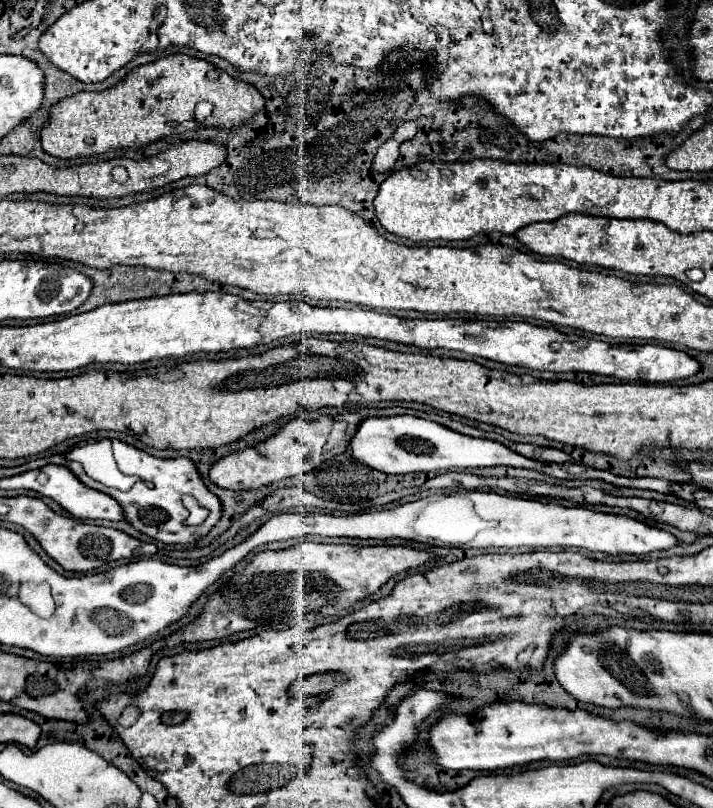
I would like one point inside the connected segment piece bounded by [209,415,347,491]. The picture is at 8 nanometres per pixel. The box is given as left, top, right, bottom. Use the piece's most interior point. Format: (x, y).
(299, 446)

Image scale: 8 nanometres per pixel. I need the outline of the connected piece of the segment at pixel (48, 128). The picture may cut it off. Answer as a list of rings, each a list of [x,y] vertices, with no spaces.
[[[183,53],[161,57],[153,63],[135,67],[123,81],[119,81],[113,89],[101,91],[101,93],[75,93],[71,97],[65,97],[61,103],[55,103],[49,111],[49,123],[41,129],[41,145],[49,155],[61,157],[61,159],[73,159],[73,157],[85,157],[85,155],[101,155],[111,149],[127,149],[127,147],[143,147],[151,141],[157,141],[161,137],[169,137],[173,133],[193,131],[201,127],[195,121],[195,105],[199,101],[213,103],[213,113],[205,119],[203,127],[241,127],[245,119],[249,119],[255,111],[263,107],[261,93],[239,79],[233,79],[229,73],[219,71],[219,79],[209,79],[207,71],[211,69],[211,63],[189,57]]]

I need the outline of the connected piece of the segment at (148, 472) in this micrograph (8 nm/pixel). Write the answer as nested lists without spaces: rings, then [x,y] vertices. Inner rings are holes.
[[[113,439],[113,447],[115,447],[115,459],[117,465],[123,473],[129,475],[137,475],[141,477],[141,481],[145,483],[153,483],[153,487],[131,487],[129,493],[121,493],[115,489],[109,489],[105,493],[109,493],[123,509],[127,521],[141,533],[149,535],[155,541],[161,543],[169,543],[169,545],[185,545],[191,543],[195,539],[195,535],[205,535],[221,517],[221,501],[205,487],[203,479],[197,473],[197,467],[191,463],[191,459],[187,457],[179,457],[179,459],[157,459],[153,455],[147,455],[141,449],[135,449],[133,445],[127,445],[119,439]],[[189,493],[195,497],[195,501],[201,507],[209,509],[209,517],[199,525],[199,527],[185,527],[183,521],[187,517],[187,509],[181,503],[181,495]]]

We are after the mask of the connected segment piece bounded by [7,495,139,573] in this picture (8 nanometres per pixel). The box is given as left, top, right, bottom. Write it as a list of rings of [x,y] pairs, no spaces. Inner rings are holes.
[[[11,497],[7,499],[7,521],[21,525],[27,529],[43,547],[43,551],[55,559],[65,571],[75,571],[75,573],[85,573],[101,567],[101,563],[107,561],[117,561],[117,559],[127,559],[133,555],[133,549],[139,547],[139,539],[129,537],[123,531],[111,529],[111,527],[101,527],[101,525],[89,525],[81,523],[71,517],[61,517],[53,513],[41,499],[37,497]]]

